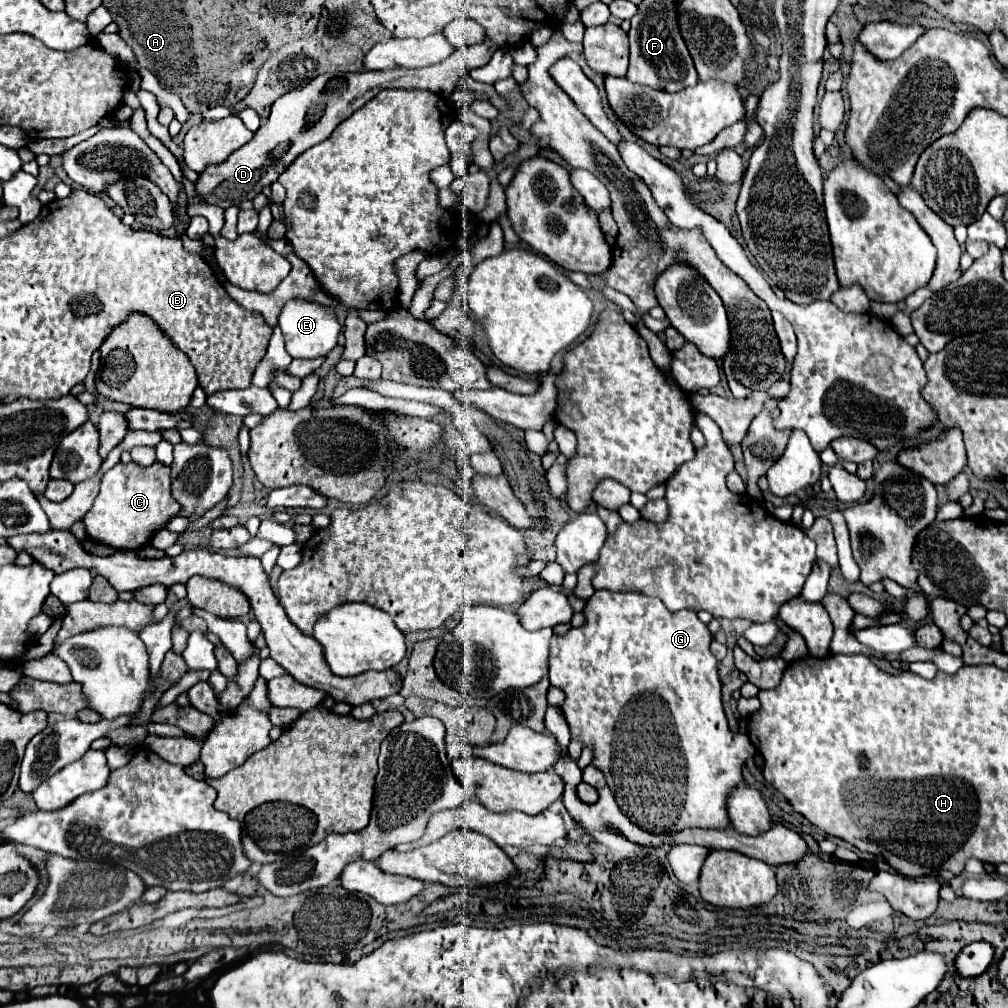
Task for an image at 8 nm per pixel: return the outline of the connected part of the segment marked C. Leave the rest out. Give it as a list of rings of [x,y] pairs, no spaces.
[[[134,462],[116,464],[104,474],[100,494],[86,514],[82,520],[92,540],[116,550],[140,550],[160,526],[166,526],[178,514],[178,502],[170,498],[170,468],[160,462],[148,468],[134,466]]]

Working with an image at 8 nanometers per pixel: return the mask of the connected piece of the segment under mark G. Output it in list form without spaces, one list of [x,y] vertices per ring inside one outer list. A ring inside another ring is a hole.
[[[598,590],[594,596],[586,602],[584,608],[586,622],[580,628],[568,630],[566,634],[558,636],[554,634],[550,638],[550,660],[548,660],[548,670],[550,670],[550,684],[564,690],[566,700],[562,702],[562,714],[570,726],[572,740],[578,740],[582,748],[592,748],[594,758],[592,766],[598,768],[606,784],[616,798],[620,810],[642,830],[650,834],[676,834],[686,828],[716,828],[724,830],[730,826],[728,810],[726,810],[726,798],[728,794],[742,782],[742,766],[744,762],[756,754],[756,747],[748,735],[730,732],[726,714],[724,714],[722,698],[720,698],[720,678],[718,678],[718,660],[710,652],[710,642],[712,634],[708,632],[706,624],[698,620],[694,610],[678,610],[670,612],[658,598],[650,598],[644,594],[622,594],[622,592],[608,592],[608,590]]]

